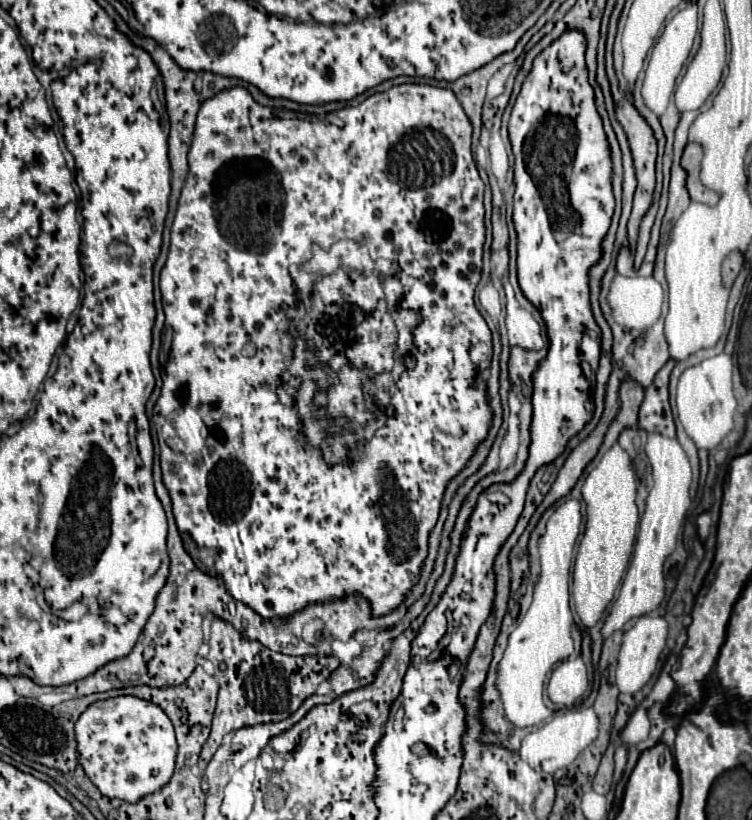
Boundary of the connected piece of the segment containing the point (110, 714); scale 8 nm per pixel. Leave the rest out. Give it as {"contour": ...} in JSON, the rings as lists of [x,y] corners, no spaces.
{"contour":[[[116,696],[90,704],[74,724],[78,762],[94,786],[108,798],[138,802],[160,790],[176,764],[176,736],[166,712],[138,696]]]}

